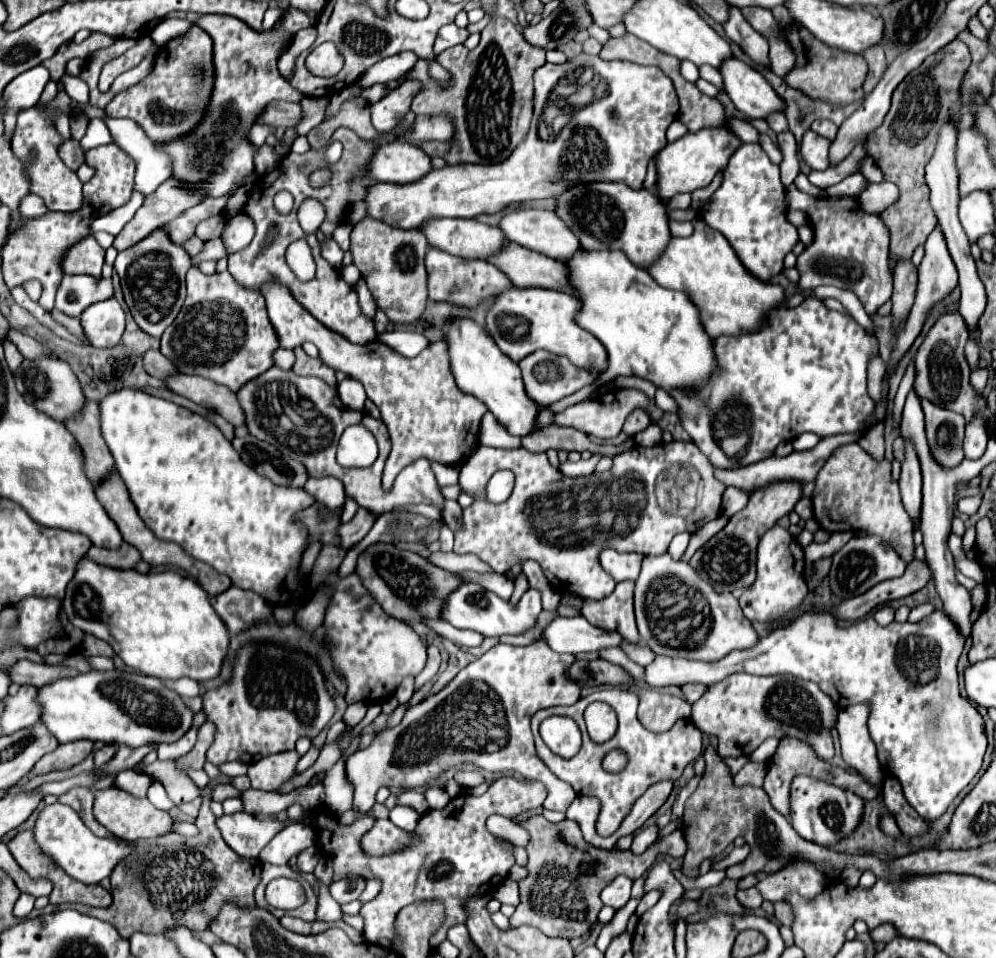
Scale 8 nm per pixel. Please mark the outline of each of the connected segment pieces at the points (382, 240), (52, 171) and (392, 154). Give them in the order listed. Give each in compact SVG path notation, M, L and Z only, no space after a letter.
M363 218L351 232L351 254L361 276L367 280L377 306L387 314L391 322L417 320L427 302L427 272L425 272L427 240L419 230L391 228L373 218Z
M29 108L29 110L23 110L17 118L17 128L15 128L15 134L11 138L11 144L13 144L13 152L19 156L19 158L27 158L29 156L29 150L37 150L37 156L35 156L35 162L29 166L29 178L31 178L31 192L41 196L43 202L47 204L49 210L53 212L75 212L81 208L83 204L83 194L81 194L81 182L77 178L77 174L73 170L69 170L63 160L59 158L57 150L59 150L59 144L63 144L63 138L59 138L55 126L53 126L53 120L49 114L45 112L39 112L37 108Z
M395 140L377 148L367 172L379 182L409 184L431 172L431 158L415 144Z

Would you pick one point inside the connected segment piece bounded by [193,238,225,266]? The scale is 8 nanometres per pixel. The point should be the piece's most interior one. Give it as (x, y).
(213, 249)

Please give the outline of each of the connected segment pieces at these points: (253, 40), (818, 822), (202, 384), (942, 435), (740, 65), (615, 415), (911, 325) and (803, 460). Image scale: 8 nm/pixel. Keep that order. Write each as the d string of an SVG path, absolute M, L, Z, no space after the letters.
M293 6L285 8L279 26L267 32L255 32L241 20L221 14L203 14L195 22L213 38L213 60L215 60L215 88L211 96L211 106L203 122L195 132L183 140L169 144L157 144L173 158L173 176L189 182L191 186L203 186L209 196L225 196L235 188L249 172L255 170L253 154L255 146L247 142L247 132L255 124L255 118L273 100L299 102L305 94L295 90L277 70L277 60L283 54L283 38L293 38L301 28L309 28L311 20L305 12Z
M795 776L791 782L791 824L795 832L815 844L821 846L837 846L843 836L851 834L863 814L863 800L849 790L837 788L833 784L809 778L809 776Z
M179 372L171 374L171 378L165 378L163 382L171 392L185 396L185 398L193 400L195 404L201 404L201 406L217 412L233 426L245 424L245 414L239 406L239 400L237 400L235 392L231 392L229 388L219 386L219 384L199 378L199 376L185 376Z
M921 400L925 414L925 434L929 442L931 456L945 468L955 468L963 462L963 434L965 420L959 414L933 406L927 400Z
M731 56L719 66L723 86L731 102L749 118L765 118L773 110L783 110L783 100L775 94L761 72Z
M621 388L621 390L609 390L607 394L603 394L603 396L595 398L595 400L589 400L589 402L585 400L585 402L579 402L575 406L565 408L563 412L553 416L553 424L563 426L563 428L567 428L567 426L577 428L577 430L581 430L581 432L585 432L589 436L599 438L599 440L613 440L621 432L621 426L623 426L627 414L633 412L635 408L643 408L651 416L653 422L661 420L661 416L663 416L663 412L655 406L655 402L647 400L645 394L641 394L637 390L631 390L631 388Z
M937 226L935 232L927 238L927 244L925 244L925 258L923 258L923 262L919 266L919 284L917 284L917 292L915 292L915 302L913 302L913 308L911 308L909 318L905 322L905 328L899 332L897 342L895 342L893 350L891 350L891 362L889 362L891 366L895 366L903 358L903 354L911 348L911 344L919 336L919 332L921 332L921 328L923 328L923 324L925 324L925 320L929 316L929 310L937 302L941 302L943 298L947 298L957 288L957 284L959 284L959 280L957 280L957 268L955 268L955 264L953 264L953 260L949 256L943 232Z
M837 434L837 436L831 436L831 438L821 438L819 444L811 450L793 452L785 458L771 456L771 458L759 462L759 464L755 462L755 466L741 466L739 470L715 470L715 478L719 478L727 486L743 488L745 492L755 490L755 488L765 486L765 484L771 484L771 482L777 482L777 480L797 480L801 484L807 484L807 482L815 480L815 474L819 472L819 466L823 466L823 462L831 456L831 450L835 450L839 446L845 446L845 444L851 444L851 442L857 442L861 436L863 434Z

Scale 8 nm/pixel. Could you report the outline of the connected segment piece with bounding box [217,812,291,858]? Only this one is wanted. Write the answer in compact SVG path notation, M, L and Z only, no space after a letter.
M247 812L217 818L217 828L223 840L243 858L257 858L259 852L267 846L267 842L287 824L291 822L281 822L277 818L259 820L257 816Z

